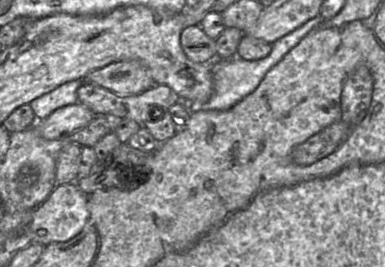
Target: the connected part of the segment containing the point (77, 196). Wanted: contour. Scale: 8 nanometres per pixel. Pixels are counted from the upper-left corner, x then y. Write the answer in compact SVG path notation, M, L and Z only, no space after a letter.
M75 182L56 185L48 198L33 211L32 220L28 225L32 242L47 246L51 243L65 242L77 236L89 219L87 200L88 196L78 188Z

